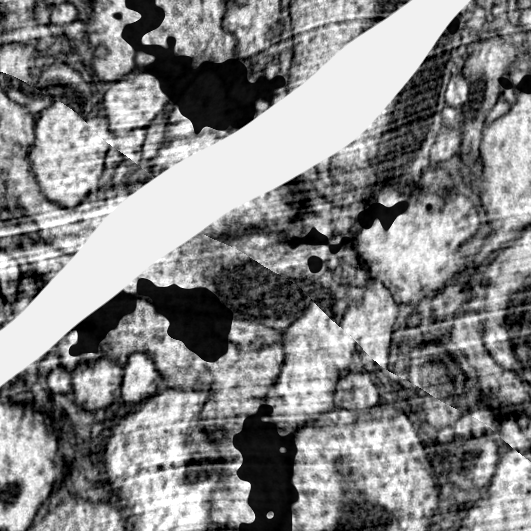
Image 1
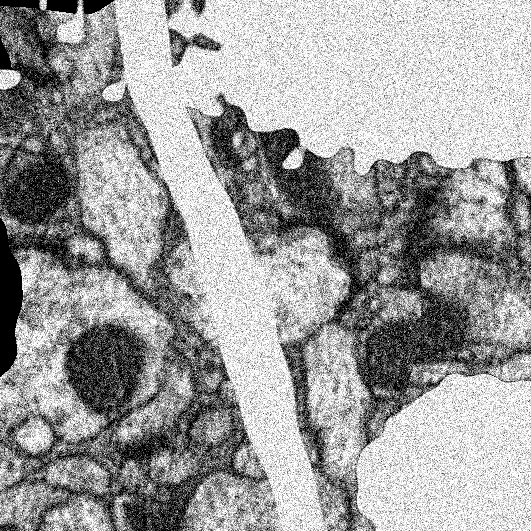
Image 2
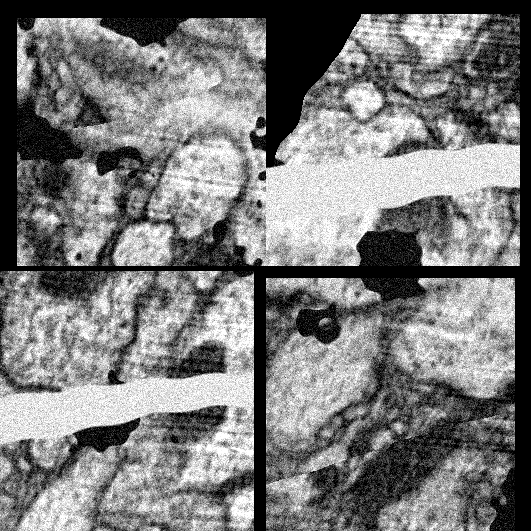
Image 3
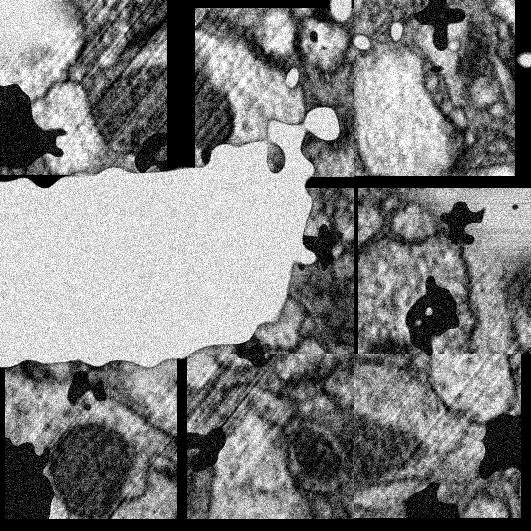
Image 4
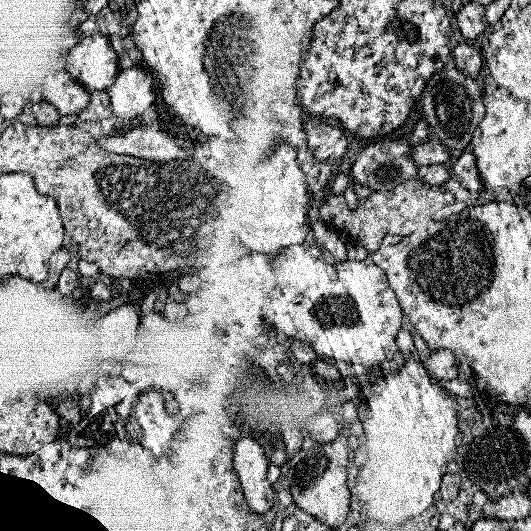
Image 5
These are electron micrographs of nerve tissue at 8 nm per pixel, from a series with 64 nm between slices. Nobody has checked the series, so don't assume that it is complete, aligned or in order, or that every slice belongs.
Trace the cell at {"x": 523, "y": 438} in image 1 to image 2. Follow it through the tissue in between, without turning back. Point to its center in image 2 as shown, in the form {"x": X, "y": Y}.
{"x": 135, "y": 470}

